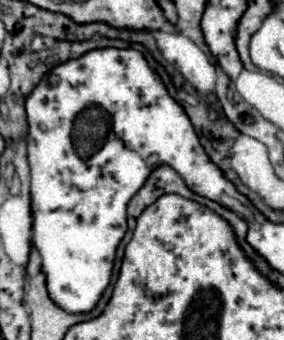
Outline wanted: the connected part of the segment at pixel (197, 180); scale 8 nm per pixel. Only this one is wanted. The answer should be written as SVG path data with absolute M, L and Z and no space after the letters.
M98 48L98 50L90 50L86 54L82 54L80 58L72 58L64 64L54 66L48 74L44 74L44 78L38 82L38 86L32 90L32 94L26 98L26 114L28 114L28 164L30 164L30 196L32 196L32 216L34 216L34 224L32 224L32 242L36 246L36 250L42 256L42 272L46 276L46 288L48 288L48 296L50 300L64 312L68 314L84 314L90 312L102 292L108 288L110 284L110 274L112 274L112 266L114 266L114 256L116 256L116 248L120 244L120 240L124 238L126 230L128 230L128 222L126 222L126 206L130 202L130 198L144 186L146 178L152 172L152 166L148 164L150 156L158 156L160 164L170 164L188 184L188 188L204 198L212 198L228 208L234 208L234 200L236 194L240 194L236 190L236 186L222 174L222 170L208 158L206 150L202 148L194 126L190 122L190 118L186 116L184 108L168 94L166 86L162 84L160 76L148 66L146 58L142 56L142 52L134 50L134 48L126 48L126 50L118 50L118 48Z

